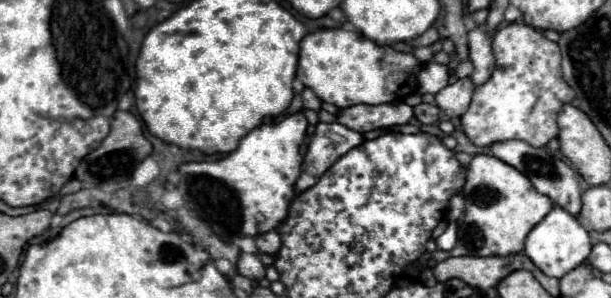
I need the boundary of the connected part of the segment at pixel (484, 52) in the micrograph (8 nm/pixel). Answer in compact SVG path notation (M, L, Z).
M479 27L469 31L469 59L473 63L471 81L475 87L479 87L489 79L495 67L495 59L491 53L491 39Z

